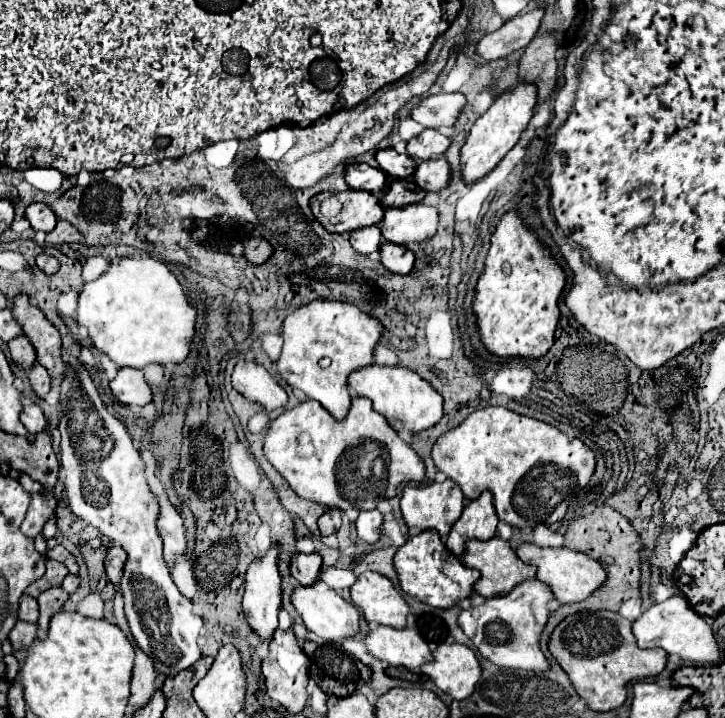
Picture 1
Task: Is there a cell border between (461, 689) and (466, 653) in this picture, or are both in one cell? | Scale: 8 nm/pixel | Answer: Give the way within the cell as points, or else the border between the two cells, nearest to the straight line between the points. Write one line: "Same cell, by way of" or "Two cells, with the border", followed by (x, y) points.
Same cell, by way of (465, 672)

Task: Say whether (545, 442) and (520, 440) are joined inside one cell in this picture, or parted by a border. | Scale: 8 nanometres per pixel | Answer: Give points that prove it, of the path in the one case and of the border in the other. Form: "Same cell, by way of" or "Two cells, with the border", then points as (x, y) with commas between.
Same cell, by way of (532, 444)

